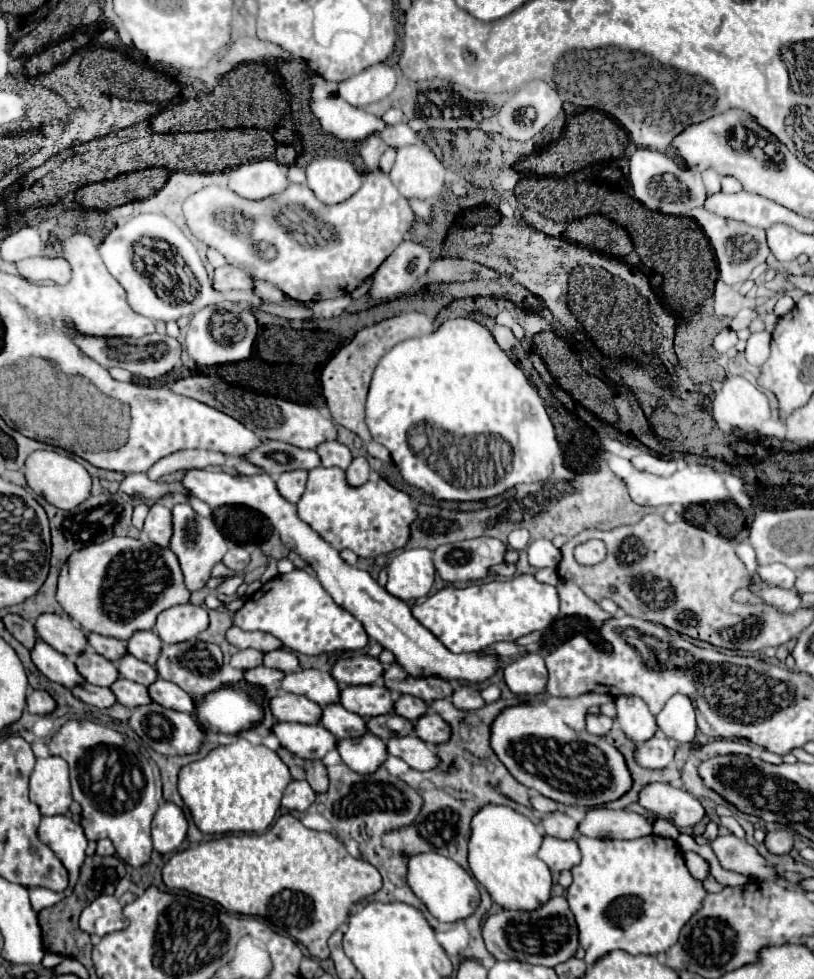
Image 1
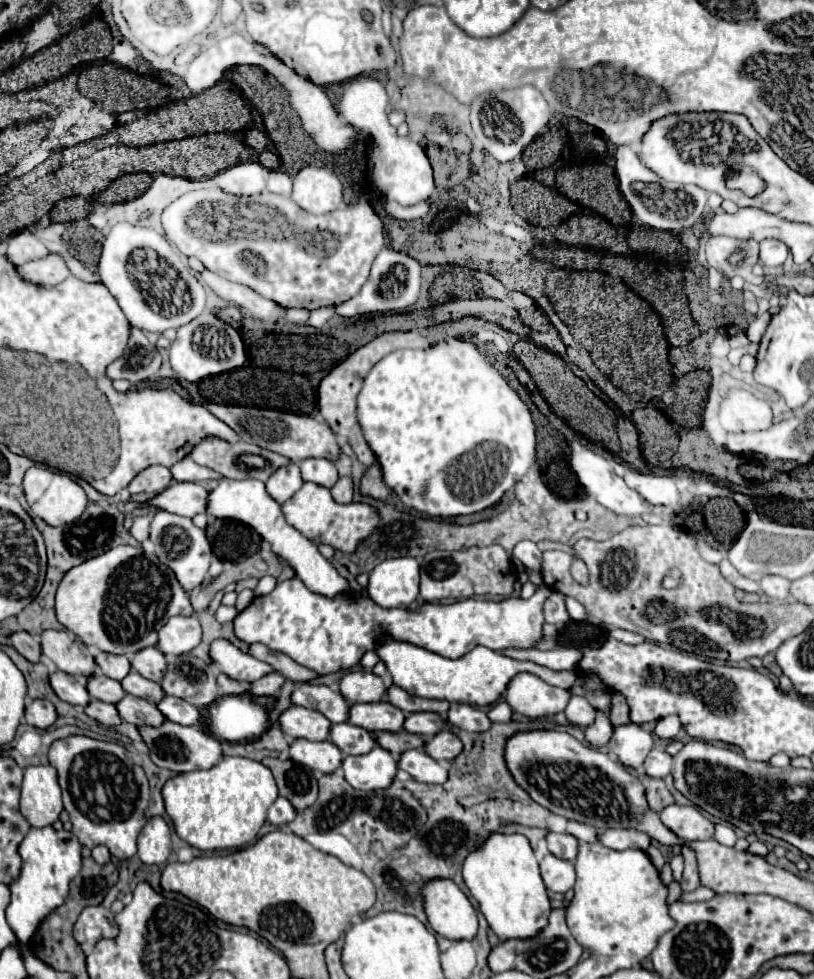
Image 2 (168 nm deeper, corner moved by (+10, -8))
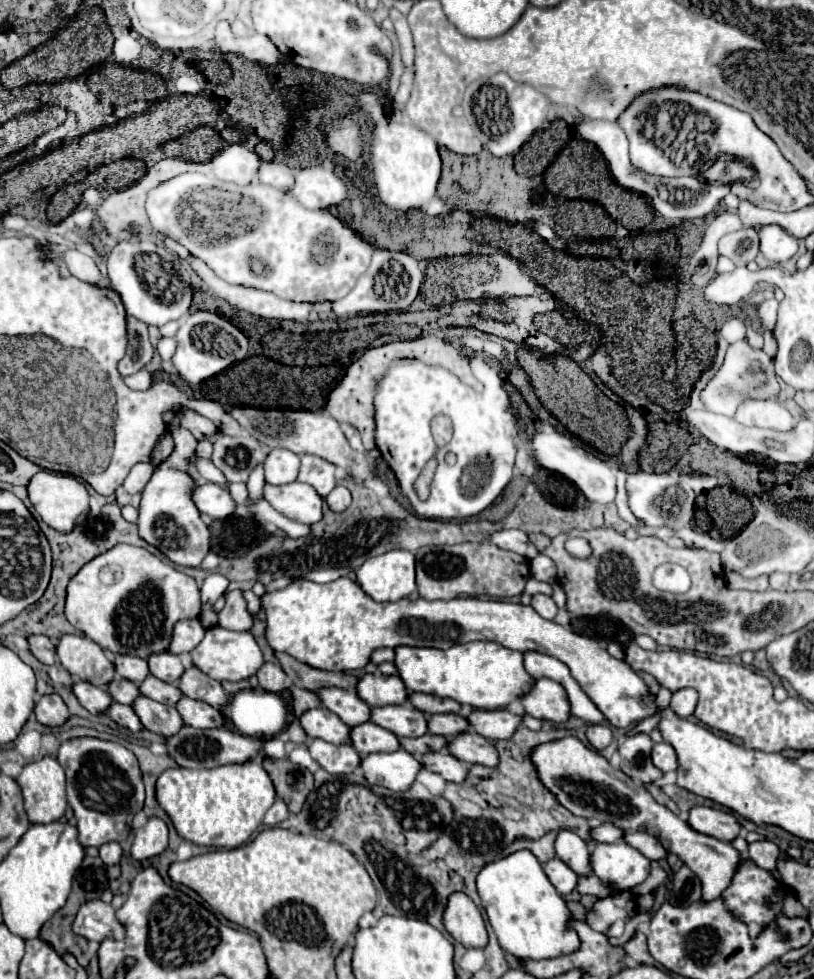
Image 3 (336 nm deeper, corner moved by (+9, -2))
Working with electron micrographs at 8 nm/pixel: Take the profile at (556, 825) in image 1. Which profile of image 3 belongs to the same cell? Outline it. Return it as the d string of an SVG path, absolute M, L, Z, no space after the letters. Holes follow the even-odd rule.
M560 830L556 840L556 856L568 864L578 876L590 876L592 866L588 862L588 846L586 842L570 830Z

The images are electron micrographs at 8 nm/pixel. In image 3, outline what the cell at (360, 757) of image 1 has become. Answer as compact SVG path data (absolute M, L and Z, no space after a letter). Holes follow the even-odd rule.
M400 748L390 754L388 752L368 754L362 760L362 770L370 784L404 792L410 790L410 786L414 784L418 772L422 770L422 764L412 754Z

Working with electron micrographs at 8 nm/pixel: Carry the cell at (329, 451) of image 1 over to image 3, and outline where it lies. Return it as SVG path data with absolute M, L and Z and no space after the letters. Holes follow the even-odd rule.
M304 454L302 464L300 464L300 474L296 480L310 484L322 498L326 498L332 492L332 488L336 486L334 474L336 474L336 466L330 464L328 460L320 456Z

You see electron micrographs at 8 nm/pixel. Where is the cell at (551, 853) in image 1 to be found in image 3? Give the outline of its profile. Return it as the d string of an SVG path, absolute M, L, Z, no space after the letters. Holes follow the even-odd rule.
M558 858L550 860L546 866L544 866L544 872L548 876L548 880L554 884L554 888L566 896L570 894L574 888L576 888L576 882L578 882L578 876Z

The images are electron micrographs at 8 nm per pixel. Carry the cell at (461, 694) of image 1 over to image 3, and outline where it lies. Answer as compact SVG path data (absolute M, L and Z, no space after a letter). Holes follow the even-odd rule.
M474 710L468 716L468 722L488 740L504 740L512 738L516 728L522 724L522 716L512 714L510 710Z

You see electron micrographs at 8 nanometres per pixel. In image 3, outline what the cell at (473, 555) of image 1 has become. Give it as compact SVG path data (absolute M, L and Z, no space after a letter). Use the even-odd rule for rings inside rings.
M464 542L454 546L424 546L416 552L416 586L424 600L450 600L456 596L512 598L524 592L530 578L528 558L500 550L488 542Z

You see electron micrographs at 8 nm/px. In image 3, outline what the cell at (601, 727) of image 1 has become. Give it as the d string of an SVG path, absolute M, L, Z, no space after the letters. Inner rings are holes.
M592 724L586 730L586 738L594 750L604 750L612 742L612 732L608 724Z

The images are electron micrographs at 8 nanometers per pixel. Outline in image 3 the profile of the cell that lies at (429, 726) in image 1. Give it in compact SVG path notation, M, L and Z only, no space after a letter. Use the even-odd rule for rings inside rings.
M474 730L462 732L458 734L450 744L448 750L452 756L456 756L458 760L466 762L466 764L482 764L482 766L496 766L498 762L498 754L496 754L496 746L494 742L486 740L484 736L476 734Z

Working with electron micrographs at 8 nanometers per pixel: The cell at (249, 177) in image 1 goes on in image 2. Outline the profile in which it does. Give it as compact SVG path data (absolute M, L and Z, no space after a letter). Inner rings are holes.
M245 162L217 174L215 182L219 182L219 188L227 194L255 196L265 190L267 172L269 170L257 162Z

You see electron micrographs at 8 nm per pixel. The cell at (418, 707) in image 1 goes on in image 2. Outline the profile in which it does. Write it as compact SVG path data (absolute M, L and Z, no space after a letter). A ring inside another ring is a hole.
M413 712L413 714L407 714L407 720L403 722L403 728L407 732L413 732L413 734L419 734L425 738L431 738L443 726L445 726L443 718L435 712Z

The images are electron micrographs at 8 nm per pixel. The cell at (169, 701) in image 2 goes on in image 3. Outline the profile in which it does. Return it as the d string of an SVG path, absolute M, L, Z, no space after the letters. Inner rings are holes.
M182 698L176 704L176 708L182 714L184 722L188 726L192 726L192 728L206 730L206 728L222 728L226 724L222 710L220 708L212 708L206 702L196 702L192 698Z

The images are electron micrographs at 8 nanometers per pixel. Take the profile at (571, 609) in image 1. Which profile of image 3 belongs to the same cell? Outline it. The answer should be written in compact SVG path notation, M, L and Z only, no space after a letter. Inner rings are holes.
M536 594L536 596L532 596L530 606L532 606L542 618L546 618L546 620L552 620L552 618L556 616L556 612L558 612L556 602L554 602L550 596L544 596L544 594Z

